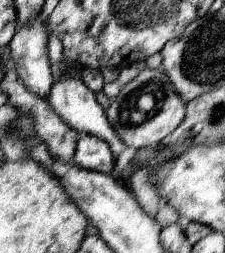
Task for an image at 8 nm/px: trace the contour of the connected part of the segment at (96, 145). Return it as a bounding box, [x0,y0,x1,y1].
[74,133,115,175]

